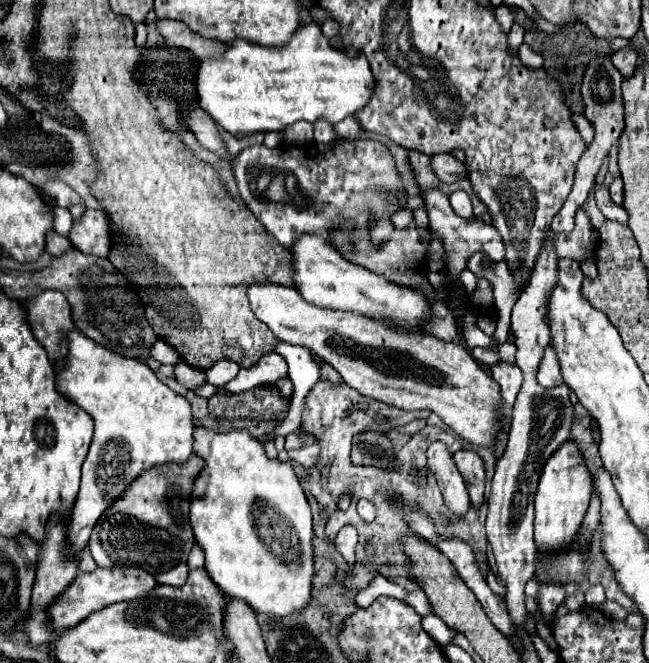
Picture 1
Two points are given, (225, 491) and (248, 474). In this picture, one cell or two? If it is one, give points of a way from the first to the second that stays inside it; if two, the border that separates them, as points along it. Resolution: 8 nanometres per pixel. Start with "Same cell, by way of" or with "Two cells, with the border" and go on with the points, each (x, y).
Same cell, by way of (240, 487)

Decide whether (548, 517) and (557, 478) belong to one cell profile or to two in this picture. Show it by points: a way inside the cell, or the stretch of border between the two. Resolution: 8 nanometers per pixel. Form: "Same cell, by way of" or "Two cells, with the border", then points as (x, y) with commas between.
Same cell, by way of (552, 499)

